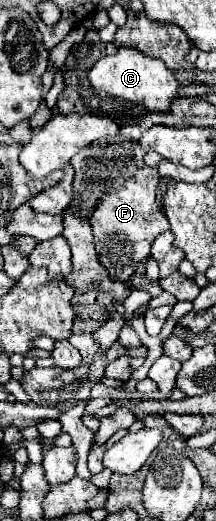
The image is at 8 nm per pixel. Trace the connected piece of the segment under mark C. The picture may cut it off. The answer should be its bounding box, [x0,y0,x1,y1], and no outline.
[90,47,178,113]

